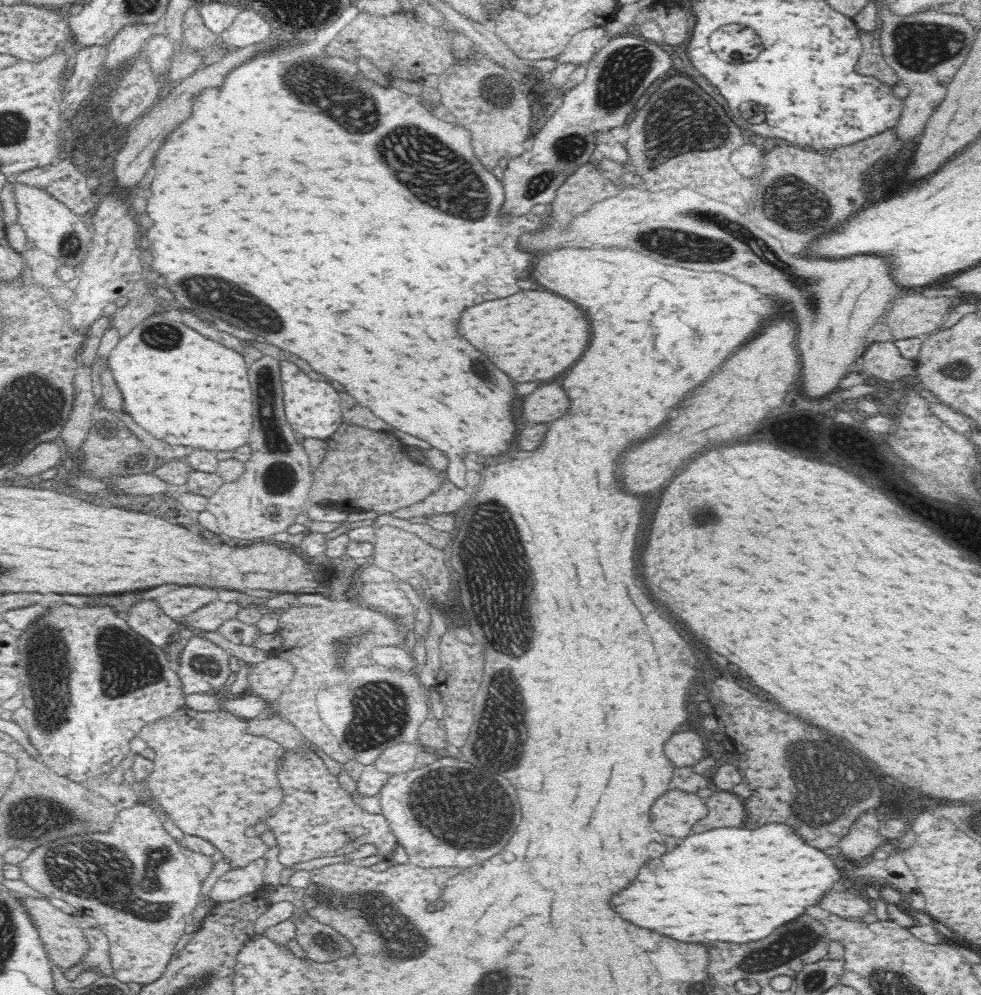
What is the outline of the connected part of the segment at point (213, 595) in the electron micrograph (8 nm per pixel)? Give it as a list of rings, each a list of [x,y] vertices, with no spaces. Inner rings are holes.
[[[181,586],[174,592],[156,597],[155,601],[169,618],[180,619],[218,600],[219,591],[209,587]]]

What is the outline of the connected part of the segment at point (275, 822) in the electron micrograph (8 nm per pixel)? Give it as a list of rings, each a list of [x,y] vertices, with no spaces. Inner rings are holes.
[[[302,746],[298,750],[283,749],[282,751],[284,751],[284,754],[280,756],[282,766],[278,768],[278,785],[282,789],[282,804],[266,814],[266,828],[276,838],[279,848],[277,857],[284,866],[308,862],[308,860],[322,858],[323,856],[343,855],[346,852],[354,852],[366,844],[376,847],[375,855],[380,859],[388,860],[400,850],[396,840],[397,836],[393,833],[386,818],[382,814],[366,812],[355,802],[358,795],[360,797],[378,796],[379,790],[388,780],[389,774],[378,771],[374,765],[364,765],[363,771],[356,781],[356,792],[350,794],[338,782],[337,776],[330,773],[322,759],[308,747]]]

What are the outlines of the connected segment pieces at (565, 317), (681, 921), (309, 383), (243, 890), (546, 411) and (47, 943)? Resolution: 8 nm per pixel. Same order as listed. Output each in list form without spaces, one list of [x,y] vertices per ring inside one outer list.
[[[522,290],[510,298],[464,310],[458,332],[514,382],[548,380],[570,368],[590,342],[588,320],[568,300],[550,292]]]
[[[770,824],[756,830],[716,828],[692,834],[672,852],[646,862],[628,888],[612,896],[612,906],[628,922],[680,942],[706,944],[716,940],[744,944],[762,940],[778,926],[804,914],[804,908],[816,904],[838,880],[840,874],[832,858],[806,846],[786,824]]]
[[[286,360],[280,362],[280,374],[282,374],[282,386],[284,386],[285,415],[292,430],[300,438],[315,441],[328,439],[342,423],[342,412],[338,410],[338,392],[326,382],[312,380],[298,366],[294,366],[292,362],[286,362]]]
[[[259,858],[247,864],[244,868],[225,872],[214,884],[210,896],[220,903],[233,900],[258,891],[263,886],[264,859]]]
[[[544,384],[524,398],[520,416],[528,422],[552,422],[566,414],[568,398],[558,384]]]
[[[28,896],[23,898],[23,903],[26,905],[33,922],[35,922],[35,926],[37,926],[51,963],[58,967],[62,966],[62,968],[79,965],[89,950],[89,942],[85,937],[83,928],[78,926],[76,918],[70,916],[69,911],[58,901],[46,901]]]

